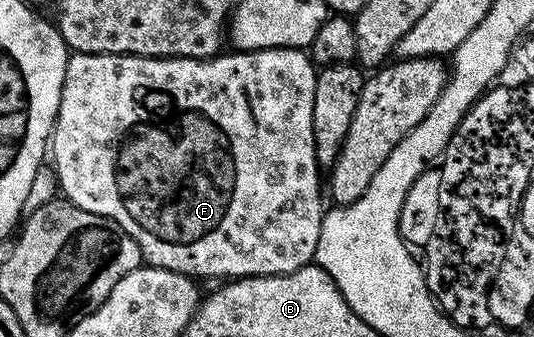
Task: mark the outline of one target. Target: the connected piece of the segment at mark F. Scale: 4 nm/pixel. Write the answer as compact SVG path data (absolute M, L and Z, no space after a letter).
M274 48L273 50L246 50L243 52L221 53L214 58L139 58L133 54L77 54L73 53L66 64L66 76L62 84L60 107L56 113L56 124L50 135L50 162L56 172L58 190L67 201L86 212L94 212L103 218L114 220L138 244L140 257L147 265L157 266L163 270L173 270L179 274L187 274L200 278L220 278L216 280L235 280L237 278L253 278L254 276L274 276L289 274L298 268L309 265L315 259L318 248L318 236L322 228L322 220L326 213L326 205L320 199L320 174L322 168L316 159L314 148L314 84L317 67L304 50L290 48Z

